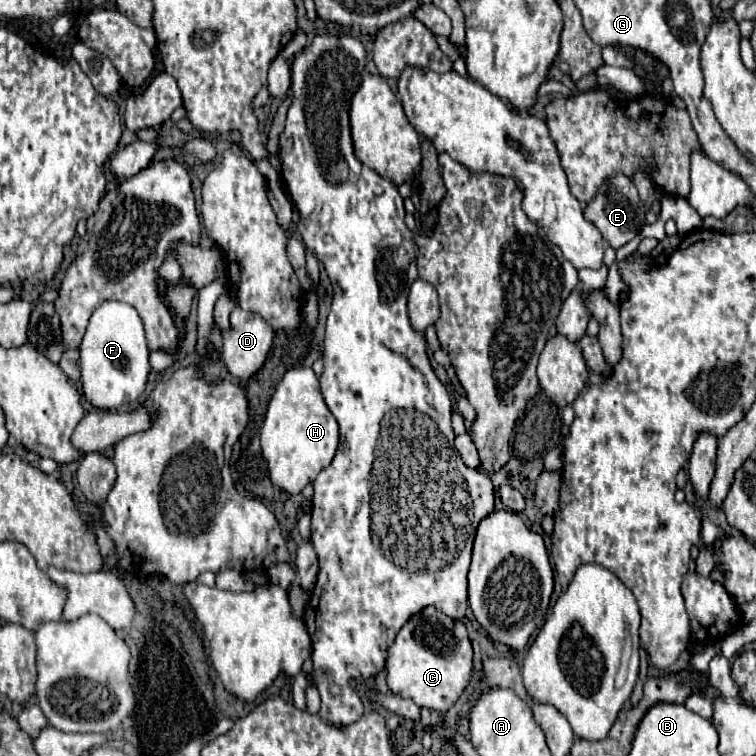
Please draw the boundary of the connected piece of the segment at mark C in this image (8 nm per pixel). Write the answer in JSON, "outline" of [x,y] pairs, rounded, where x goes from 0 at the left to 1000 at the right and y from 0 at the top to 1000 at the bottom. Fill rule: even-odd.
{"outline":[[[574,802],[545,815],[513,857],[511,889],[516,913],[561,937],[593,942],[616,913],[624,886],[624,852],[614,823],[587,815]]]}

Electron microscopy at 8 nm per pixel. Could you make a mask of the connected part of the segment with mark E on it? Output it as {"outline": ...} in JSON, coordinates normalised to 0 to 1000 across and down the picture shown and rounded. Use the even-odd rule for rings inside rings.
{"outline":[[[812,233],[799,246],[799,254],[794,254],[794,259],[788,259],[788,265],[783,265],[772,275],[772,286],[794,304],[796,315],[810,328],[820,328],[828,320],[833,320],[847,307],[847,302],[854,296],[854,272],[849,270],[849,265],[844,259],[844,251],[841,251],[841,246],[836,243],[833,235],[828,235],[828,233]]]}

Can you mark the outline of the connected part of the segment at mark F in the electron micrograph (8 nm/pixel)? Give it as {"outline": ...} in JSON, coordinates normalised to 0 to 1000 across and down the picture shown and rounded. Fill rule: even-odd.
{"outline":[[[159,399],[132,402],[119,418],[106,458],[108,519],[114,529],[132,542],[161,542],[177,534],[190,519],[198,495],[196,468],[190,431],[183,413],[175,405]]]}

